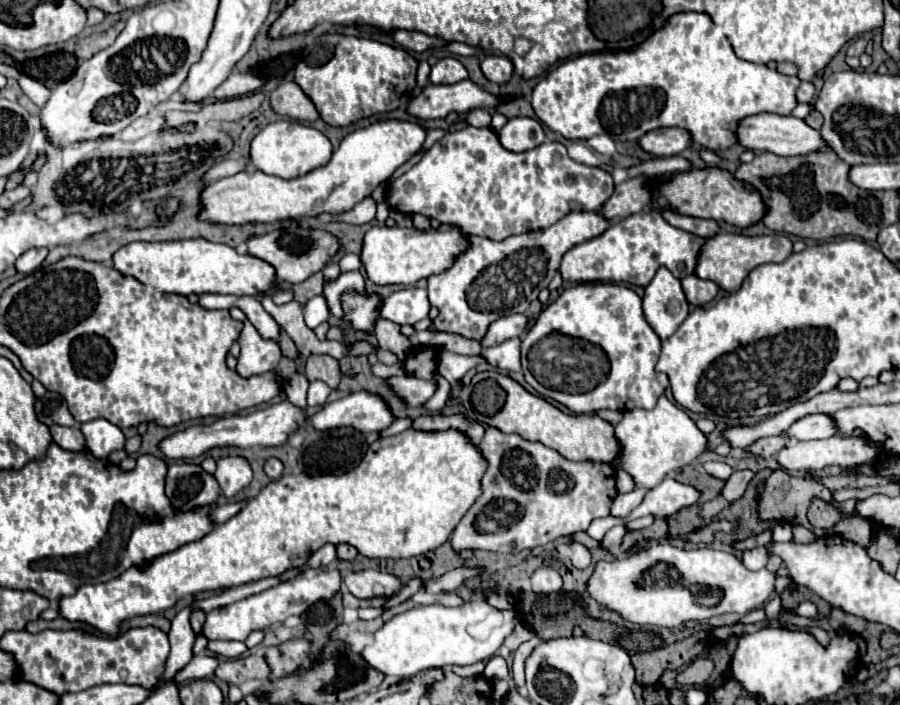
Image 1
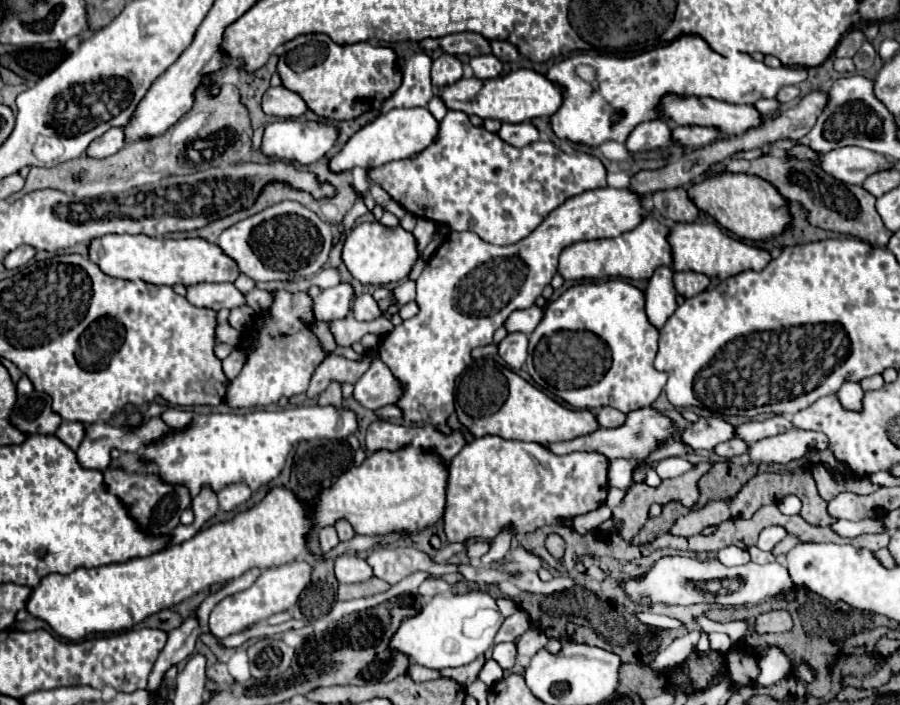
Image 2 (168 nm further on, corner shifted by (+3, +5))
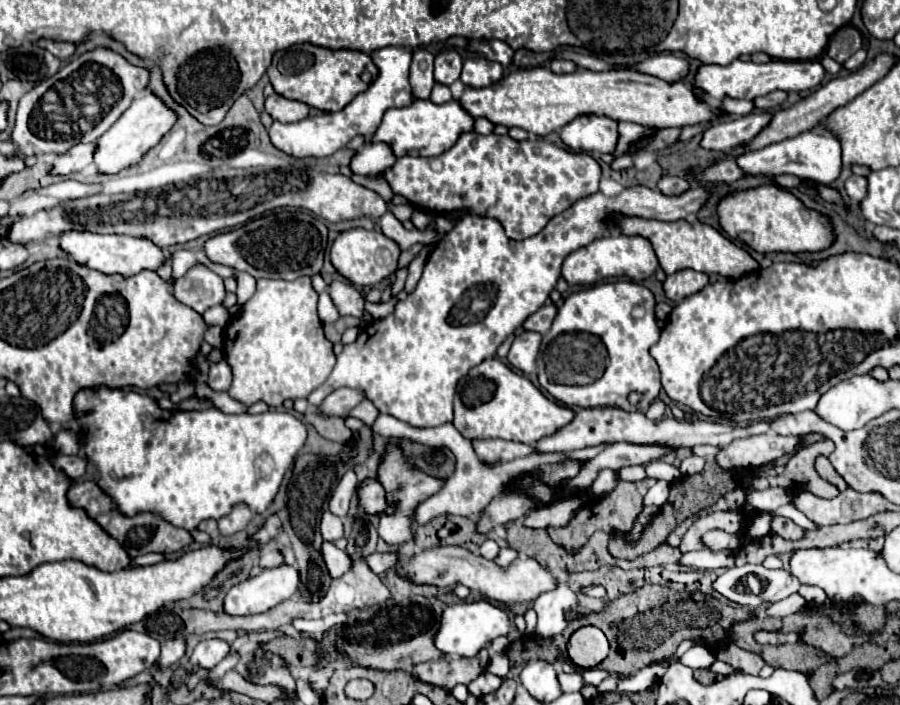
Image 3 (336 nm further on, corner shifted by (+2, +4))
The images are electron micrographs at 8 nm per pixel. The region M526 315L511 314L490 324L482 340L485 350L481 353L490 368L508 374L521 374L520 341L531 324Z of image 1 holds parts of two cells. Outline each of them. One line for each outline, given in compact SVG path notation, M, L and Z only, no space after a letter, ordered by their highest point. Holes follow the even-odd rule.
M516 313L503 316L494 321L488 327L487 334L482 340L483 346L499 346L499 344L510 340L510 338L523 337L531 324L526 315L527 313Z
M521 337L510 338L499 346L485 347L481 355L490 368L501 370L508 374L521 374L520 350Z

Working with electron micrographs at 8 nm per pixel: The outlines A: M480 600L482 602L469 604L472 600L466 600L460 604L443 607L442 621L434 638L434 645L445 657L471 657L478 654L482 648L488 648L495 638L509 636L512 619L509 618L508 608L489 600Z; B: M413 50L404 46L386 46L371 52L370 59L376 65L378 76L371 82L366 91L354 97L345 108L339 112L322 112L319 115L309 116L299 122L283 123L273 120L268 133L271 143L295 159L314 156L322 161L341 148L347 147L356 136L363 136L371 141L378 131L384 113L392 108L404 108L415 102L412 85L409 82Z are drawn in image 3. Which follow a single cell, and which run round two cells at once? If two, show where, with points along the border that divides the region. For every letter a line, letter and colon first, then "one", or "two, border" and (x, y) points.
A: one
B: one

